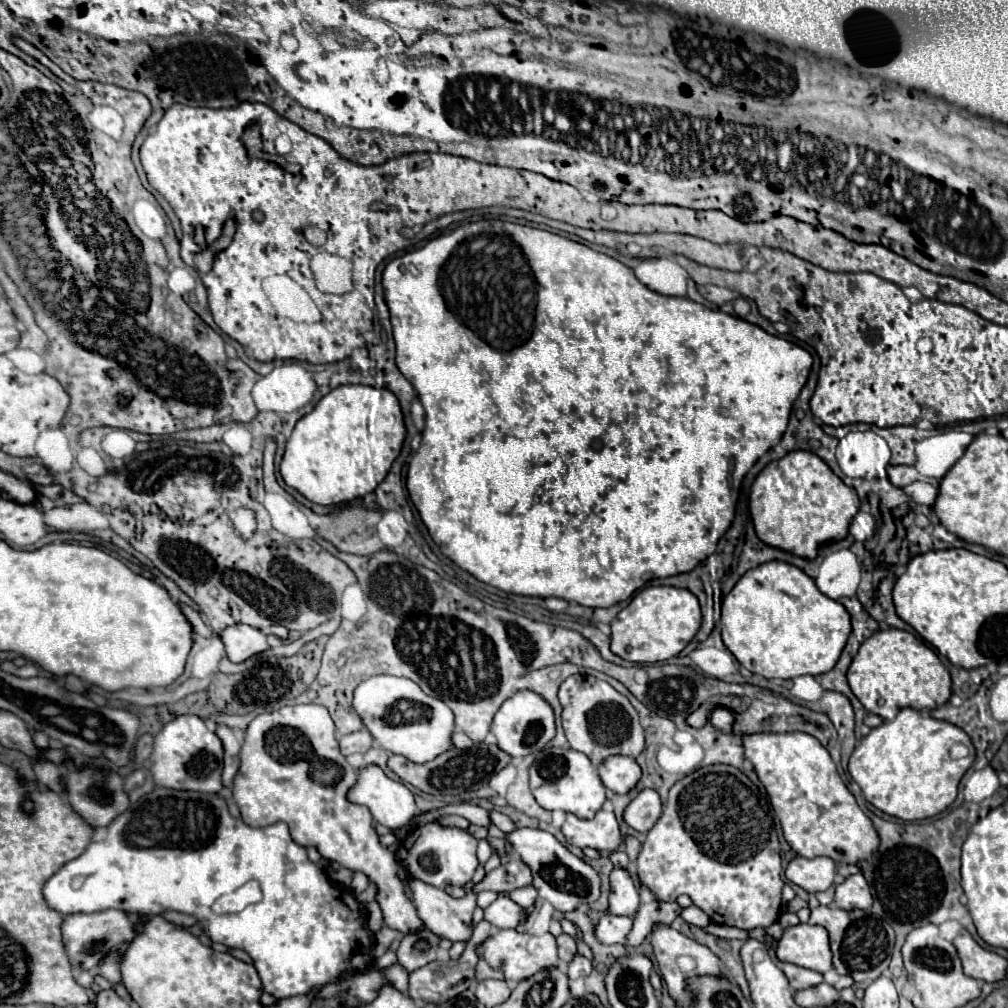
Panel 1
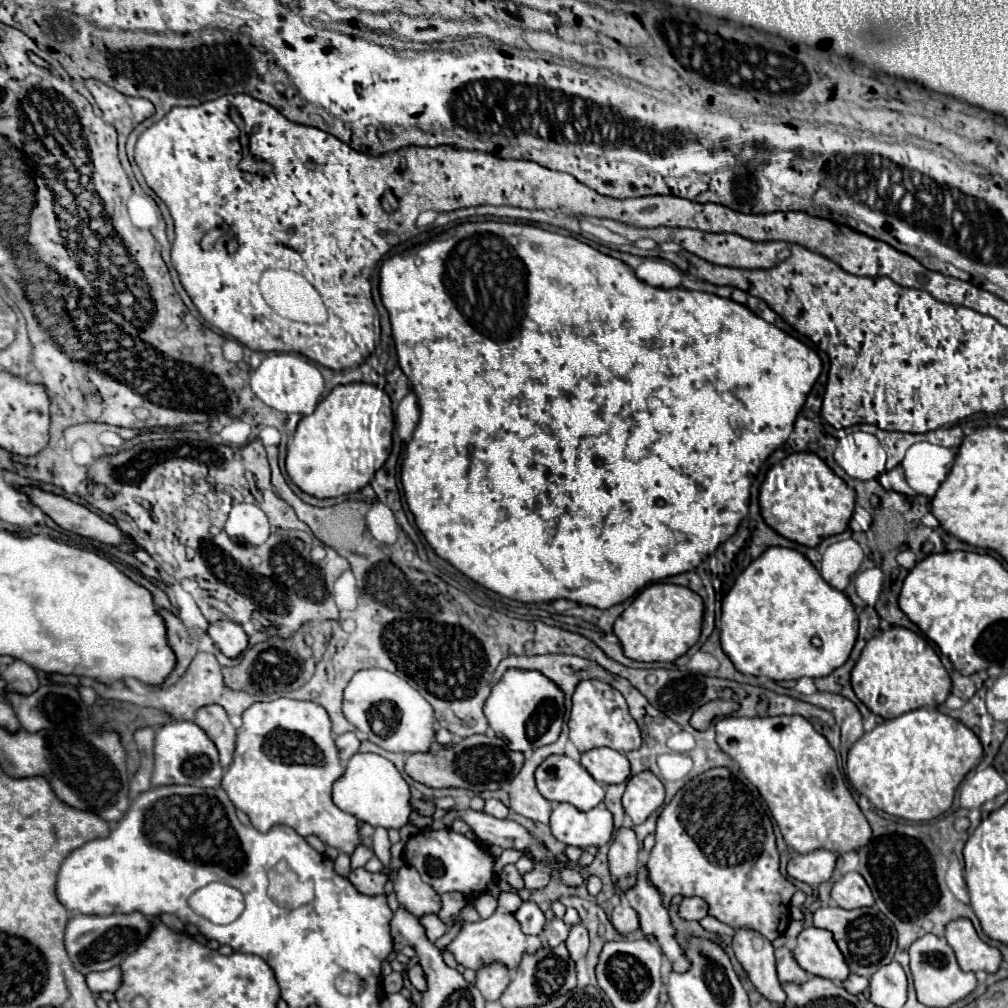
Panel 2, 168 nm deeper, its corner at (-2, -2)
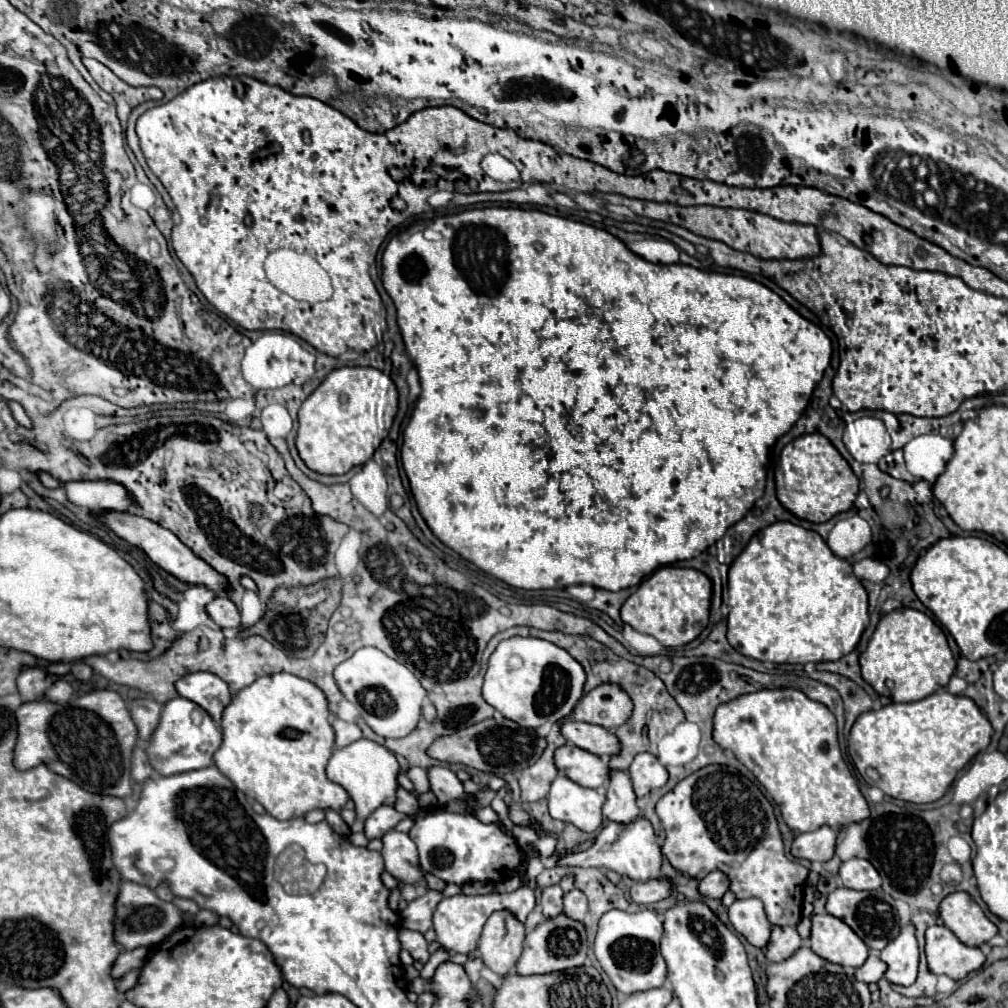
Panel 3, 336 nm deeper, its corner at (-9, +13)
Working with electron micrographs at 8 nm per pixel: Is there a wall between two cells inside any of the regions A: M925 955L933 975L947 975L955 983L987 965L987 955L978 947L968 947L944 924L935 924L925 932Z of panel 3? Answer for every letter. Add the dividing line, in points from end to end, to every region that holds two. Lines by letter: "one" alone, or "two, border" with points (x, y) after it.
A: one

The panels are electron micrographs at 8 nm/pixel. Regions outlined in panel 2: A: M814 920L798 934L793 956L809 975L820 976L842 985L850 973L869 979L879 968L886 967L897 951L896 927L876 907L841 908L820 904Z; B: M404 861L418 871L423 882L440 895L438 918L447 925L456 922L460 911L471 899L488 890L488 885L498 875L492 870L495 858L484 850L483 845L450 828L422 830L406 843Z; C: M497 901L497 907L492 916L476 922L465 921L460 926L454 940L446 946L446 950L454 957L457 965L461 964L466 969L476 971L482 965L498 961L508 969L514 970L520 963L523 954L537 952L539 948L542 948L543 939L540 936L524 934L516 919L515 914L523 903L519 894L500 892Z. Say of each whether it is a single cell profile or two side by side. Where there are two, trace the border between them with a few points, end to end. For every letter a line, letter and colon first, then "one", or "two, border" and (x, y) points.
A: two, border (810, 923), (816, 927), (826, 929), (832, 935), (850, 972)
B: two, border (440, 895), (448, 891), (458, 891), (468, 900)
C: one

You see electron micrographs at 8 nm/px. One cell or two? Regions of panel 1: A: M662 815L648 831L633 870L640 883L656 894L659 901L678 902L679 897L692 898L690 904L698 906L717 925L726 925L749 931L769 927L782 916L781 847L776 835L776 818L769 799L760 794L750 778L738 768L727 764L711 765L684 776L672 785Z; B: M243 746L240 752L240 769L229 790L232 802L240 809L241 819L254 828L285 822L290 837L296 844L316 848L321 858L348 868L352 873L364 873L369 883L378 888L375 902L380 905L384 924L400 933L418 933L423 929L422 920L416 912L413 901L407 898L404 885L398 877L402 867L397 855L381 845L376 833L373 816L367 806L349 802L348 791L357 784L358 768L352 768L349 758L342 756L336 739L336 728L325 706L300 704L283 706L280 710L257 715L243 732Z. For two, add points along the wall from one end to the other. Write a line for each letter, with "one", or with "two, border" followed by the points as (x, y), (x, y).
A: one
B: one

